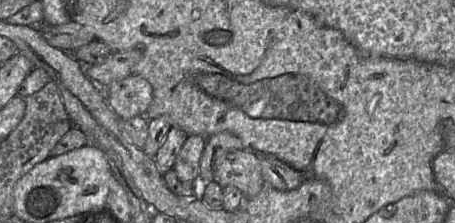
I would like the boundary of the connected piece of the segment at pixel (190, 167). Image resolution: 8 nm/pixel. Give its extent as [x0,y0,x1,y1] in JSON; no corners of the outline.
[174,135,206,182]

